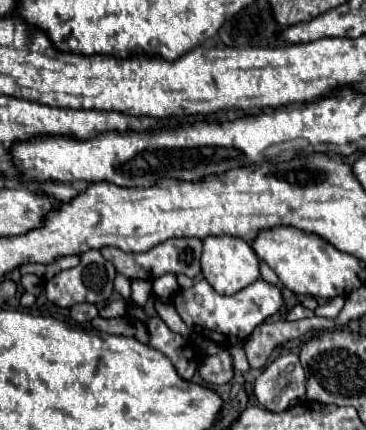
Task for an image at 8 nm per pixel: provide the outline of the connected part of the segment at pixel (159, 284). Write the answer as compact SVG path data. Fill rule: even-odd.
M165 273L163 277L155 279L153 281L153 293L157 297L163 297L163 299L169 299L177 293L179 285L177 285L177 275L175 273Z

